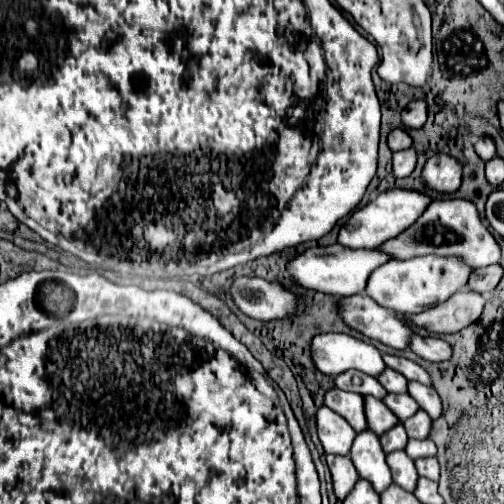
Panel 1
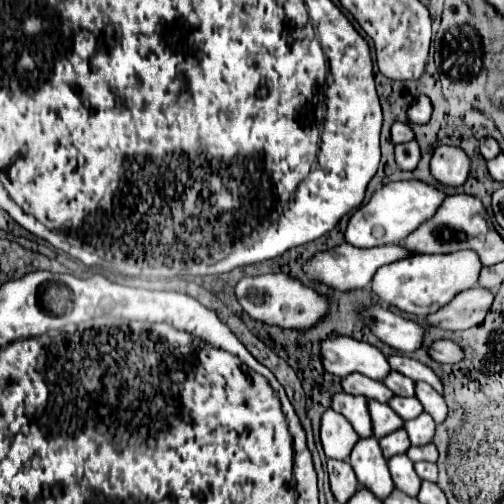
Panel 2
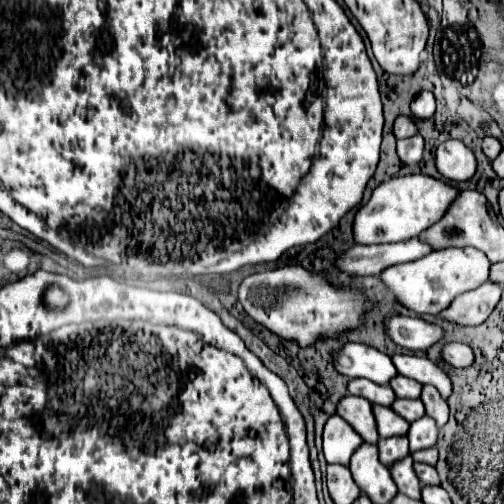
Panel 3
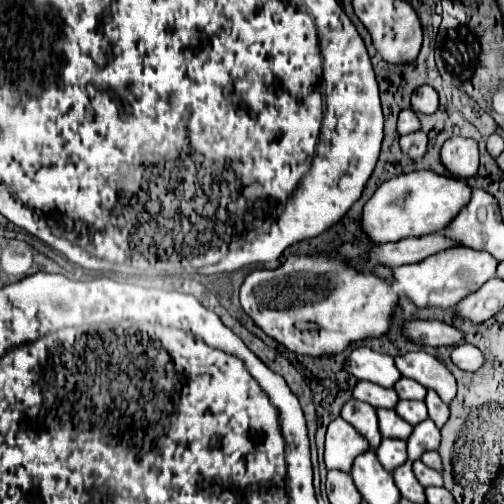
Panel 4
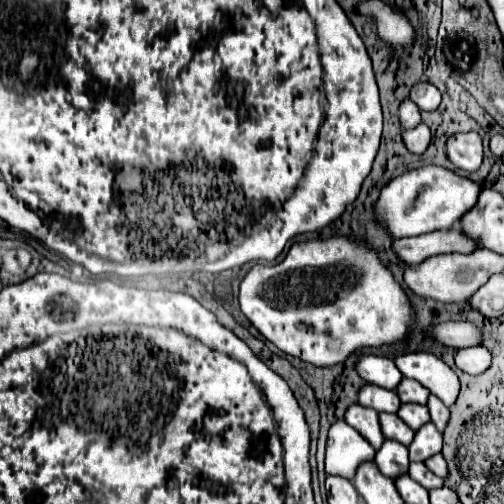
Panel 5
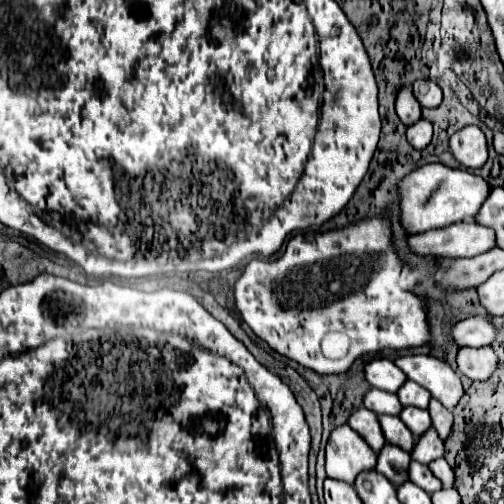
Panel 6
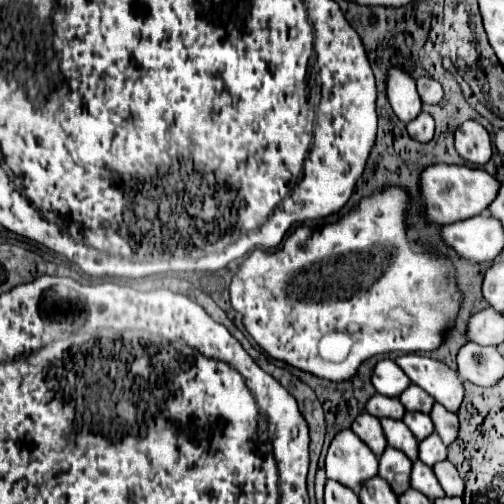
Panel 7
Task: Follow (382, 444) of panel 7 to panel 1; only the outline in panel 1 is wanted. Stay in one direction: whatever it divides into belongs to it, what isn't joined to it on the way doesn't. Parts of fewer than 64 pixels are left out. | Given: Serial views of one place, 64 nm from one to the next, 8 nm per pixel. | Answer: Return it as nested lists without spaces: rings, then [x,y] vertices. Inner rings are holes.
[[[332,388],[324,394],[324,404],[330,410],[334,410],[336,414],[340,414],[342,418],[346,418],[346,422],[356,432],[362,432],[368,426],[366,416],[364,416],[364,402],[362,402],[360,394],[344,392],[340,388]]]

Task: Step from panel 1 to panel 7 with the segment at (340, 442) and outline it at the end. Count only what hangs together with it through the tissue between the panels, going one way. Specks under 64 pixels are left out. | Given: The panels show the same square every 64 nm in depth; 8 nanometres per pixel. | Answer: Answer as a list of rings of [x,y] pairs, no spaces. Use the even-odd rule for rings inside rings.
[[[342,430],[334,436],[326,454],[326,474],[330,480],[356,490],[360,482],[376,476],[376,472],[376,454],[352,430]]]

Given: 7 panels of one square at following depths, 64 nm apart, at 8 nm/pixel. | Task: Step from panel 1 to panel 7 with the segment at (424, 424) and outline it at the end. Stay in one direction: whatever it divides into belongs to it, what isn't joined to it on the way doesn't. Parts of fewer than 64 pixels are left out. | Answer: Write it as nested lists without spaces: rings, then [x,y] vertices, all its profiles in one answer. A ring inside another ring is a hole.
[[[432,432],[428,438],[424,438],[418,444],[418,458],[428,466],[434,466],[436,462],[446,460],[446,446],[442,444],[442,440],[436,432]]]

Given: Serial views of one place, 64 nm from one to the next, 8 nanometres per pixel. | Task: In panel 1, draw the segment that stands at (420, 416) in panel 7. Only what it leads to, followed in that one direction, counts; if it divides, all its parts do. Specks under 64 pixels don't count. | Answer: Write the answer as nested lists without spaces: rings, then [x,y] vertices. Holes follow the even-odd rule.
[[[386,394],[382,398],[382,402],[400,418],[400,422],[404,422],[408,416],[412,416],[412,412],[416,412],[416,408],[418,408],[418,404],[408,394]]]

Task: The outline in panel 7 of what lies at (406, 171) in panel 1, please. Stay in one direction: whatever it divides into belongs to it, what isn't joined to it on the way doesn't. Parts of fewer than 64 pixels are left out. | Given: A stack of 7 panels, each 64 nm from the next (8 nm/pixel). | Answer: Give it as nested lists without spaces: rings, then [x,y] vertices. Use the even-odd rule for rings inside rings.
[[[422,112],[416,120],[412,120],[408,124],[408,134],[410,134],[412,140],[416,140],[420,144],[430,142],[432,136],[434,136],[434,120],[432,120],[432,116]]]

